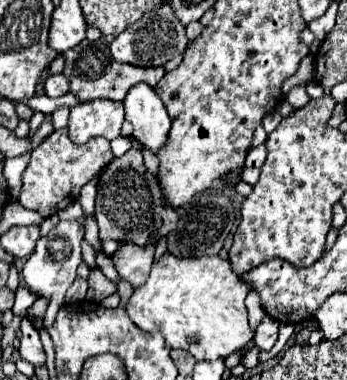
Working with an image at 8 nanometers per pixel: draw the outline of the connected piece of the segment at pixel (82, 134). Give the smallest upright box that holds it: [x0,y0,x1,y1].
[68,98,124,144]

